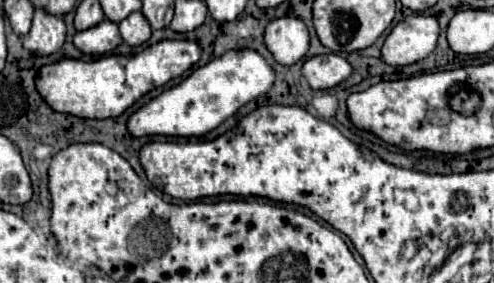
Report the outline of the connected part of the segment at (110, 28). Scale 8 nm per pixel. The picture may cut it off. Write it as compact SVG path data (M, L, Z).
M103 20L95 28L77 32L73 44L87 54L105 54L105 52L113 52L121 44L121 34L115 22Z

